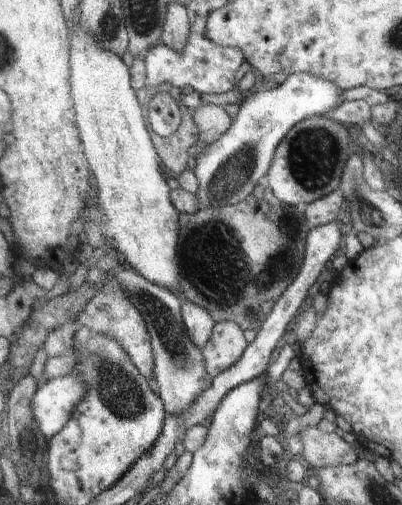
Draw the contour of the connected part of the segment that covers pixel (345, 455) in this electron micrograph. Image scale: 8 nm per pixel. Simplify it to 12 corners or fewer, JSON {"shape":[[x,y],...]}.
{"shape":[[307,426],[297,432],[314,469],[353,465],[351,444]]}

